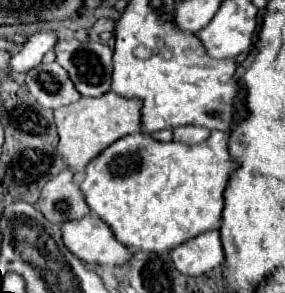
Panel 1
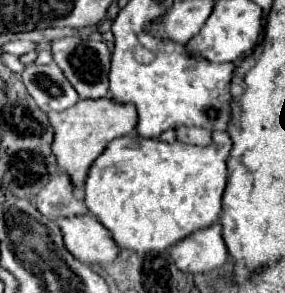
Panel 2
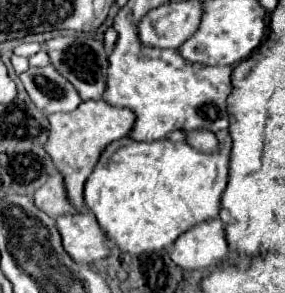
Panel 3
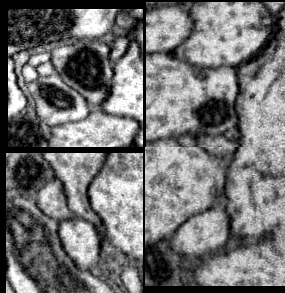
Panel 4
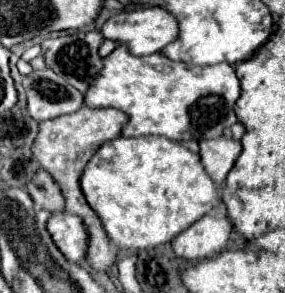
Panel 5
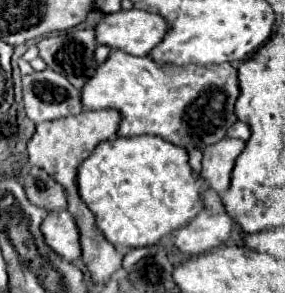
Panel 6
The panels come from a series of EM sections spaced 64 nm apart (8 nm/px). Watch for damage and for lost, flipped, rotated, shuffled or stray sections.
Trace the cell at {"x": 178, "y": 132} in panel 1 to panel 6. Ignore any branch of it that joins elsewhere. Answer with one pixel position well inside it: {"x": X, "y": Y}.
{"x": 218, "y": 161}

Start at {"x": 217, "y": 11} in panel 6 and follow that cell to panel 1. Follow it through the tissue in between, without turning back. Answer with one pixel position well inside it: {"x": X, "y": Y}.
{"x": 232, "y": 32}

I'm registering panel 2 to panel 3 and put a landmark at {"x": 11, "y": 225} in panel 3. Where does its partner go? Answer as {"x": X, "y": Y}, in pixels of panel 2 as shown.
{"x": 11, "y": 225}

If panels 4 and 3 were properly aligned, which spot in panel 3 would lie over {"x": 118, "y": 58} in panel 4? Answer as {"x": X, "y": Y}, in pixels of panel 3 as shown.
{"x": 111, "y": 50}

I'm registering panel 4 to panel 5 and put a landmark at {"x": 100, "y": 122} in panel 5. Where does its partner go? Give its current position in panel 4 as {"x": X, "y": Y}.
{"x": 107, "y": 130}

